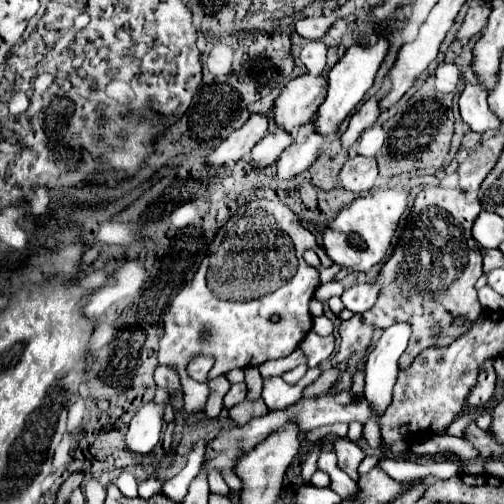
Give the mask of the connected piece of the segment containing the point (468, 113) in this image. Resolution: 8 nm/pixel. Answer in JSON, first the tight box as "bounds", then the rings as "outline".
{"bounds":[460,84,500,134],"outline":[[[466,84],[462,96],[460,96],[460,114],[462,120],[470,126],[470,130],[484,134],[488,130],[498,130],[500,122],[490,112],[486,104],[488,92],[480,84]]]}

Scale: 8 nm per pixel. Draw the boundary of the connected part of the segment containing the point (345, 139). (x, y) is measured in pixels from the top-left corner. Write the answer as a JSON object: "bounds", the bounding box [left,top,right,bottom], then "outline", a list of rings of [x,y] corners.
{"bounds":[340,96,380,148],"outline":[[[374,96],[374,98],[370,98],[366,104],[362,104],[362,106],[352,114],[352,118],[350,118],[350,122],[348,122],[348,128],[346,128],[346,132],[342,134],[342,138],[340,138],[342,146],[344,146],[344,148],[350,148],[350,146],[358,140],[358,136],[378,120],[378,116],[380,116],[378,96]]]}

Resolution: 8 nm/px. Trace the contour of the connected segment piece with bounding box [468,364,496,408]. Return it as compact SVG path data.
M486 364L484 372L478 376L476 388L474 388L474 390L470 392L470 396L468 396L468 404L470 404L472 408L486 404L486 402L492 398L492 394L494 394L496 374L486 374L486 372L492 372L492 364Z

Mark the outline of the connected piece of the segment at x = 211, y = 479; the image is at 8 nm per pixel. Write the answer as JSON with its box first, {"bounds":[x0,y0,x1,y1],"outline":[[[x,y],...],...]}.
{"bounds":[208,468,232,496],"outline":[[[214,468],[214,470],[208,472],[208,486],[210,486],[210,492],[212,492],[212,494],[228,496],[228,494],[232,492],[230,486],[226,484],[224,476],[222,476],[222,470],[218,470],[218,468]]]}

